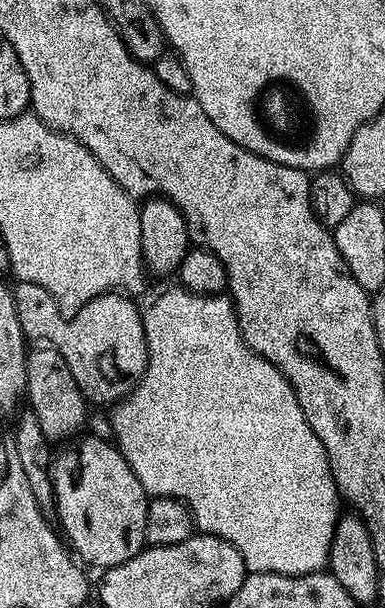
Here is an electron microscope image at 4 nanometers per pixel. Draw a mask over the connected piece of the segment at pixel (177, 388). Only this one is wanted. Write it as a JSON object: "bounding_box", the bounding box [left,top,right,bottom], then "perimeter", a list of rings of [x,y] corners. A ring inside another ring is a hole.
{"bounding_box":[110,285,340,575],"perimeter":[[[173,285],[167,289],[163,295],[158,295],[154,299],[154,304],[150,308],[145,308],[142,316],[142,324],[144,325],[144,333],[146,334],[146,352],[148,353],[148,361],[146,362],[146,371],[142,375],[142,379],[138,382],[137,387],[126,396],[125,399],[113,404],[110,415],[110,431],[115,435],[116,446],[120,454],[124,457],[124,461],[128,461],[128,465],[132,469],[132,473],[136,473],[136,481],[140,481],[140,485],[146,490],[147,496],[157,497],[159,499],[178,499],[190,511],[190,516],[194,519],[195,528],[201,534],[215,535],[224,541],[228,541],[236,549],[236,553],[240,553],[240,557],[244,561],[247,572],[253,573],[276,573],[277,575],[313,575],[321,572],[323,568],[330,562],[330,546],[332,545],[332,533],[338,524],[338,516],[340,514],[340,496],[338,486],[332,477],[332,469],[330,468],[330,458],[324,449],[324,445],[320,441],[320,437],[316,437],[316,433],[312,433],[312,425],[308,425],[308,417],[304,417],[304,409],[300,409],[300,401],[298,395],[294,391],[294,386],[286,380],[284,373],[280,373],[280,369],[276,369],[276,365],[272,365],[264,357],[260,357],[256,352],[242,340],[242,330],[238,324],[238,314],[234,312],[233,302],[225,294],[221,295],[197,295],[186,290],[181,285]]]}

